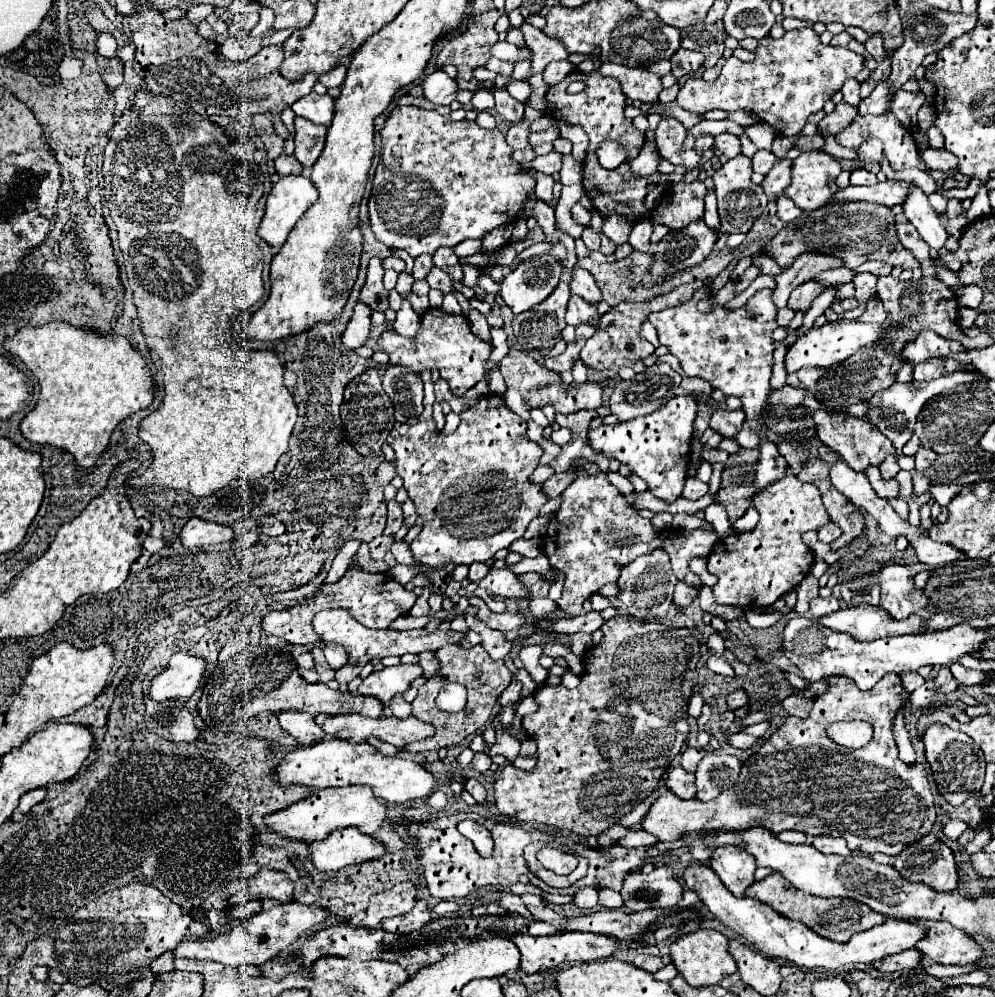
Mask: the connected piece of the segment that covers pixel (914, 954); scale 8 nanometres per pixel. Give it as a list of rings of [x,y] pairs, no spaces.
[[[910,948],[910,950],[898,952],[894,956],[880,958],[876,962],[872,962],[872,966],[882,974],[890,974],[890,972],[902,972],[902,970],[916,968],[920,964],[920,960],[922,960],[922,954],[918,954],[918,950],[914,950],[914,948]]]

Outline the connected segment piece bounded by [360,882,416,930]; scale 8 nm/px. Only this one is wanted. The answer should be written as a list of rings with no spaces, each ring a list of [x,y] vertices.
[[[400,882],[392,890],[374,894],[370,898],[370,906],[366,910],[366,918],[360,922],[362,926],[372,926],[376,930],[384,918],[402,916],[410,912],[416,904],[416,886],[412,882]]]

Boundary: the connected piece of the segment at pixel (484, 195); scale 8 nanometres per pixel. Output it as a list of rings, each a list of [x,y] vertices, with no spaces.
[[[396,106],[380,130],[380,136],[382,166],[376,168],[372,198],[368,202],[370,226],[382,244],[392,250],[406,250],[412,258],[434,254],[440,246],[454,248],[470,238],[480,240],[486,232],[514,222],[524,198],[534,190],[534,178],[520,172],[518,162],[512,160],[512,148],[498,128],[484,130],[476,122],[454,122],[450,116],[442,116],[434,110]]]

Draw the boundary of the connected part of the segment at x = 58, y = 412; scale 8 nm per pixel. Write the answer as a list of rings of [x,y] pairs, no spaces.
[[[48,322],[44,326],[24,326],[4,342],[6,352],[18,356],[40,382],[40,398],[32,412],[20,422],[22,434],[30,442],[50,444],[74,454],[80,468],[90,468],[106,450],[114,428],[130,414],[144,410],[154,400],[154,376],[142,354],[120,334],[98,334],[96,330],[76,328],[66,322]]]

